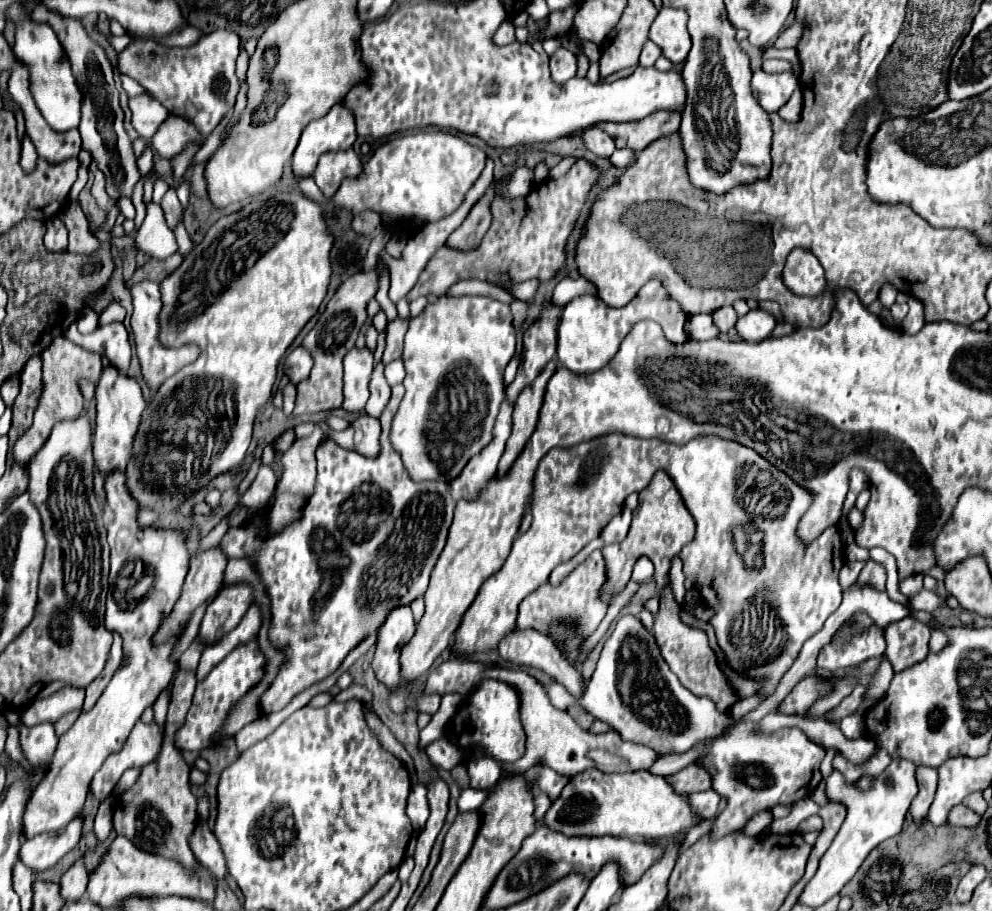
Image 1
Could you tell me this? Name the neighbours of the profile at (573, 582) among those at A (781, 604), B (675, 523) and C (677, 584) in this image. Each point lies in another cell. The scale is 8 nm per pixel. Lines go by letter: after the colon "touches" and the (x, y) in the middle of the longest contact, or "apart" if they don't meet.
A: touches (524, 598)
B: touches (606, 577)
C: apart

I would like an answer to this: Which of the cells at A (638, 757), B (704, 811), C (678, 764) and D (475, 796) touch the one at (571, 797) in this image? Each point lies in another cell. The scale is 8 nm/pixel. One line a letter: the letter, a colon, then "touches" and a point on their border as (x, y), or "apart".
A: touches (606, 772)
B: touches (691, 809)
C: touches (655, 774)
D: apart

